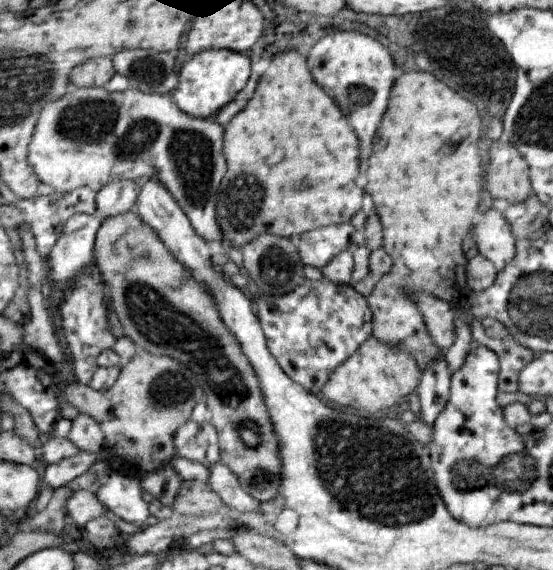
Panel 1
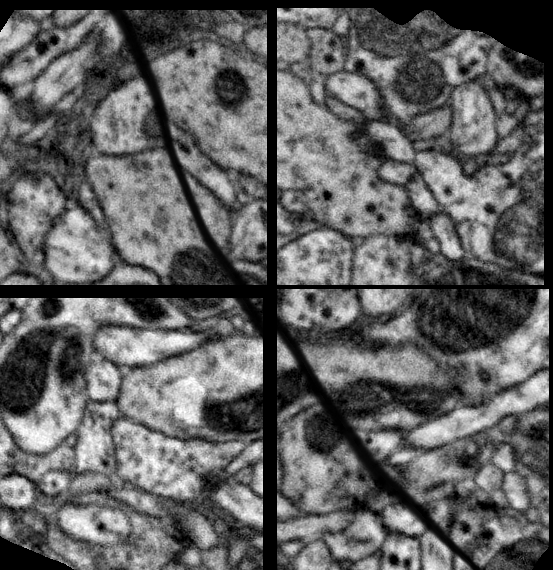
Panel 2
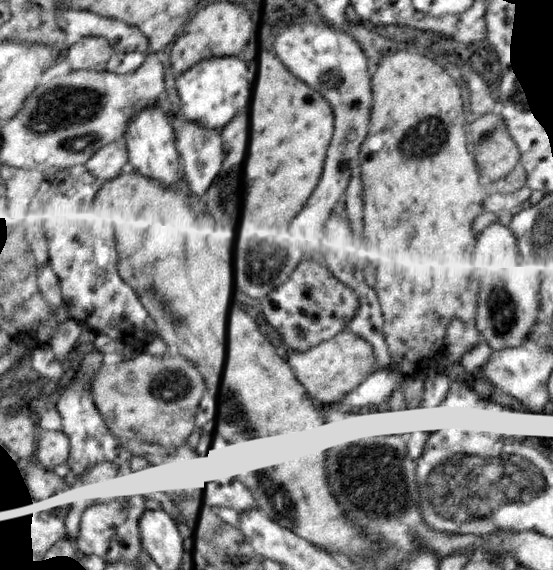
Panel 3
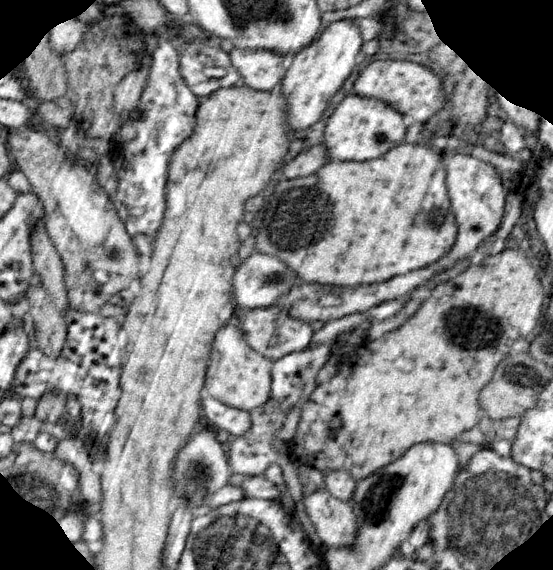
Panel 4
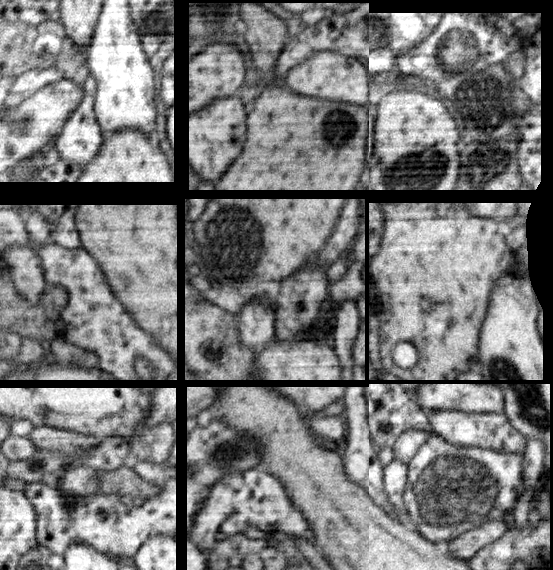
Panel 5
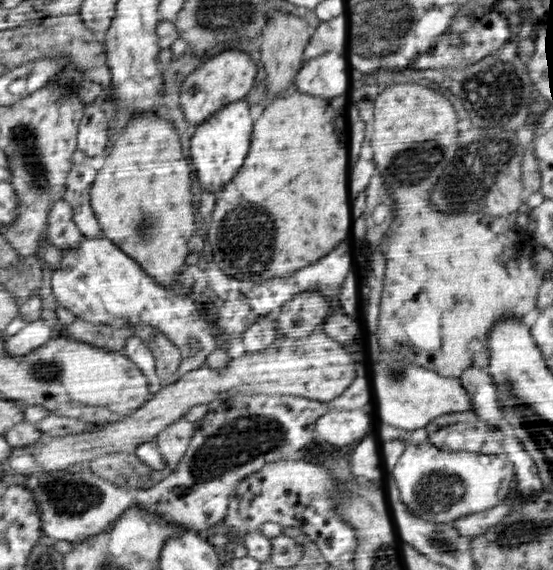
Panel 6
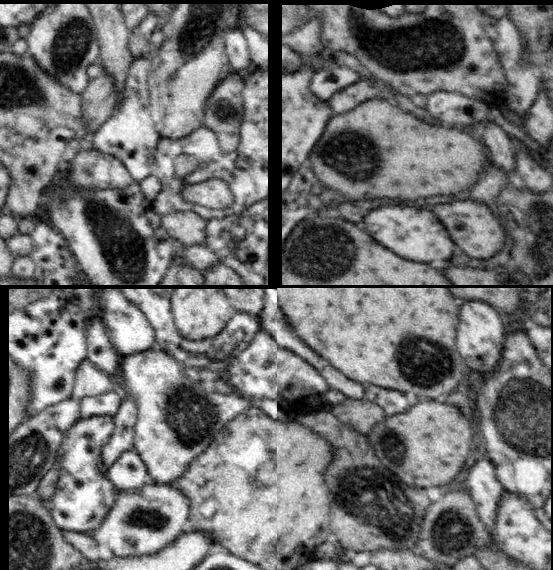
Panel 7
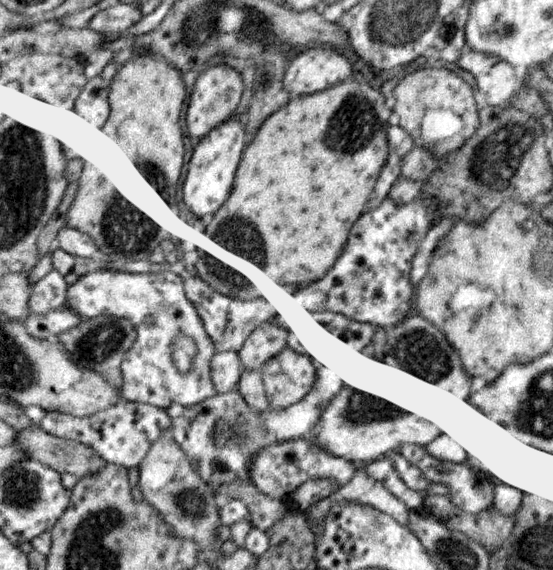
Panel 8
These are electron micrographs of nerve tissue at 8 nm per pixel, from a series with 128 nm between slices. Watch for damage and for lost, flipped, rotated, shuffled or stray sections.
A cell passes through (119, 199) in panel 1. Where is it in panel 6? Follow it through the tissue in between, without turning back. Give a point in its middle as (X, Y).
(93, 130)

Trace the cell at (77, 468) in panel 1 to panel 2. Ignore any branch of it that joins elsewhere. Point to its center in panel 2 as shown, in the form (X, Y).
(305, 527)

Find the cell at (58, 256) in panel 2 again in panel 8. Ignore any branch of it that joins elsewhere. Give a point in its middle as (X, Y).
(209, 182)

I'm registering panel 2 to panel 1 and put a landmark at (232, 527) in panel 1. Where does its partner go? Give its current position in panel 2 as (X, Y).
(447, 457)

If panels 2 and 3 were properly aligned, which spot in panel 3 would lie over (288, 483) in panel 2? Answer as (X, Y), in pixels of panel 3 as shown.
(116, 386)

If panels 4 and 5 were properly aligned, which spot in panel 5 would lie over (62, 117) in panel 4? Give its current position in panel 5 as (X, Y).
(3, 359)

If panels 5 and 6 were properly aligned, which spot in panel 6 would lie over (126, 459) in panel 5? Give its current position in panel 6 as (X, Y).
(143, 450)

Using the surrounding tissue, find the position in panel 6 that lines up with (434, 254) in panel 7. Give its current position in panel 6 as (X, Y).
(246, 132)

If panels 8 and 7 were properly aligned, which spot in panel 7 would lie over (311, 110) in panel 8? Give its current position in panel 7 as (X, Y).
(438, 324)

